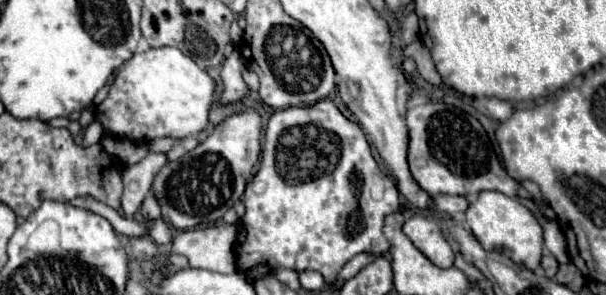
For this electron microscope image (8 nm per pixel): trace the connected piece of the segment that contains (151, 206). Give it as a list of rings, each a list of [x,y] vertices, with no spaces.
[[[147,195],[147,199],[143,201],[143,205],[141,205],[141,215],[143,215],[143,219],[147,219],[147,221],[161,217],[159,203],[157,203],[157,199],[155,199],[153,195]]]

